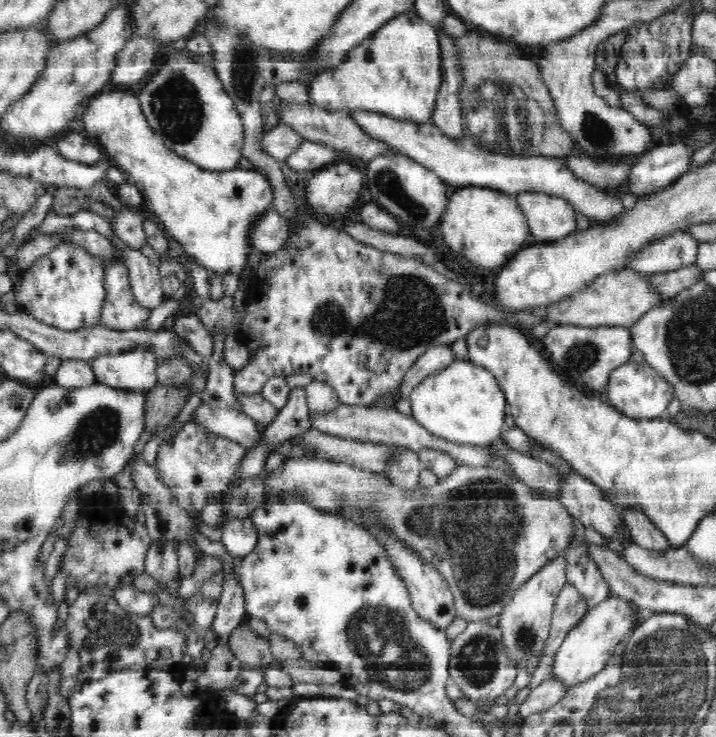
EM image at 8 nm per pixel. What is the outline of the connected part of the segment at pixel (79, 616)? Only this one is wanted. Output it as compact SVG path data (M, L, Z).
M80 594L69 604L65 621L68 629L68 648L79 653L80 675L84 680L100 680L108 673L118 672L124 667L148 668L160 663L158 668L171 670L180 663L189 637L175 626L158 629L152 624L150 615L130 613L110 596L102 594Z

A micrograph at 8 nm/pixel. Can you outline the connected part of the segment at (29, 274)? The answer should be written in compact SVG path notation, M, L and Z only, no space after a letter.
M56 244L52 252L37 258L21 274L20 289L14 291L16 306L22 312L28 310L34 320L66 331L101 325L100 311L106 296L103 276L102 262L84 252L80 244Z

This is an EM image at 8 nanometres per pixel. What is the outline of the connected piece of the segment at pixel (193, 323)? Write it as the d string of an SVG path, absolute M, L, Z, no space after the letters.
M191 314L190 318L177 319L173 331L200 356L207 358L212 354L213 337L195 314Z

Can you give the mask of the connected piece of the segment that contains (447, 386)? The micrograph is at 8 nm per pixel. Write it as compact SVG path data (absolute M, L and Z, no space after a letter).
M456 359L442 372L424 378L410 393L412 417L431 434L455 445L488 446L500 439L508 413L506 396L488 370Z

